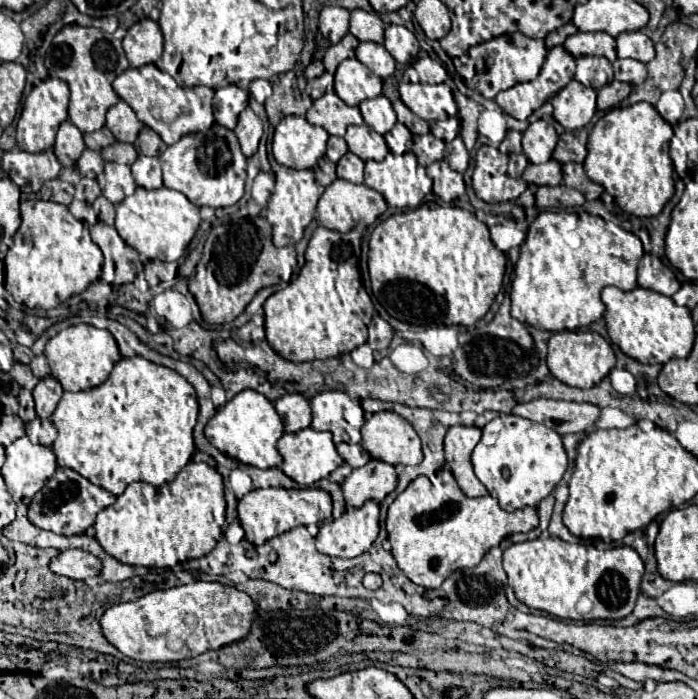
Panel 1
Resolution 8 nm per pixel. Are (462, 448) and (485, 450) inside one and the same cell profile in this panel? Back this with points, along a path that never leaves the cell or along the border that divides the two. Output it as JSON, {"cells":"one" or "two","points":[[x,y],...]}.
{"cells":"two","points":[[482,430],[481,440],[476,444],[471,459],[474,472],[478,480],[486,486],[489,495]]}

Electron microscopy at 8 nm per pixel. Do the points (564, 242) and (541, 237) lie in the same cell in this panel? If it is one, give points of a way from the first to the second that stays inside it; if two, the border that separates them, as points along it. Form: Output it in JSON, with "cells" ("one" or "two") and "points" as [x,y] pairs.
{"cells":"one","points":[[547,250]]}

